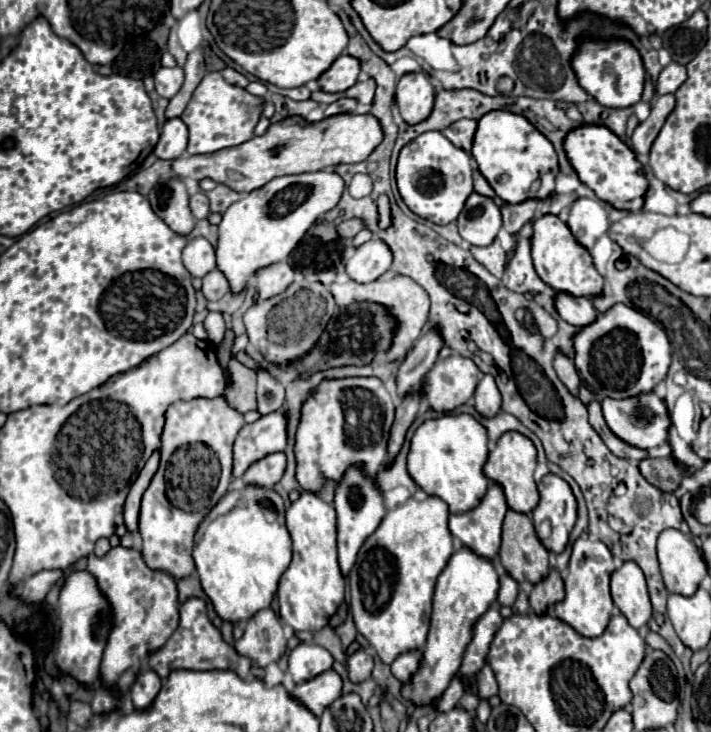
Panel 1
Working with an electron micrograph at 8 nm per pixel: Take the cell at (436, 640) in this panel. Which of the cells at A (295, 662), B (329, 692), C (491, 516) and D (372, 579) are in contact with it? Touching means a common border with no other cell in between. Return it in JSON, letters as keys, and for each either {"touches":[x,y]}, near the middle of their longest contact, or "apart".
{"A":"apart","B":"apart","C":{"touches":[476,552]},"D":{"touches":[432,598]}}

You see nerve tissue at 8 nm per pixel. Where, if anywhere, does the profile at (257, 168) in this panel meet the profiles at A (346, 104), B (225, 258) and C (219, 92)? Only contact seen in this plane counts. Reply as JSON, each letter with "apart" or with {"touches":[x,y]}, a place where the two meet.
{"A":{"touches":[343,111]},"B":{"touches":[287,174]},"C":{"touches":[221,148]}}

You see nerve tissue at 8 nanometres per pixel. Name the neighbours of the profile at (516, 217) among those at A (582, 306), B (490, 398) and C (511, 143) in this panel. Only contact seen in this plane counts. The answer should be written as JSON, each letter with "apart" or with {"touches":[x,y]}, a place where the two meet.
{"A":"apart","B":"apart","C":{"touches":[519,202]}}

